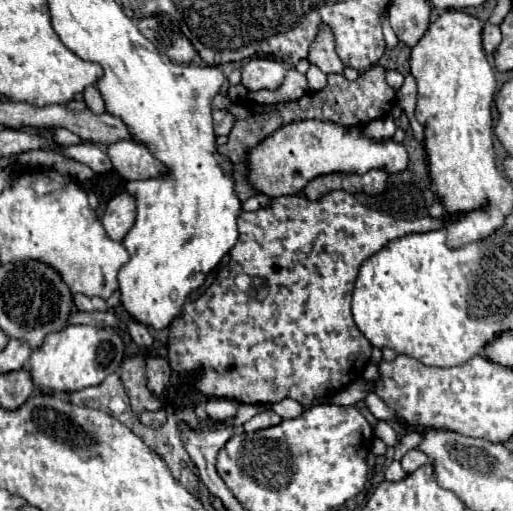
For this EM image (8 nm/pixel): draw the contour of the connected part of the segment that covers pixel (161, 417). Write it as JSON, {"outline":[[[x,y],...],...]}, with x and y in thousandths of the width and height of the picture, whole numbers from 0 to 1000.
{"outline":[[[310,798],[306,806],[275,806],[271,818],[275,818],[279,830],[290,830],[290,834],[314,834],[314,830],[322,826],[322,798]]]}

